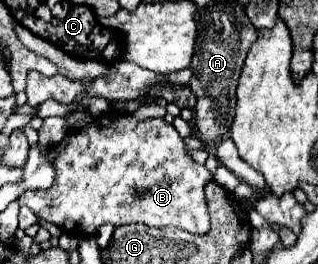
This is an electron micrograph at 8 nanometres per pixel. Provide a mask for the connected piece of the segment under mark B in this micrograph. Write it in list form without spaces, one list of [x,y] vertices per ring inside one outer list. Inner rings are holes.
[[[109,112],[93,118],[89,126],[65,138],[65,150],[53,160],[57,168],[57,180],[49,190],[27,190],[17,202],[35,212],[37,218],[59,226],[69,236],[93,236],[103,224],[123,226],[123,224],[145,224],[151,228],[175,226],[191,234],[205,234],[209,230],[207,202],[203,186],[213,180],[209,170],[197,164],[185,148],[179,132],[167,124],[163,118],[149,118],[143,122],[133,120],[125,112]]]

